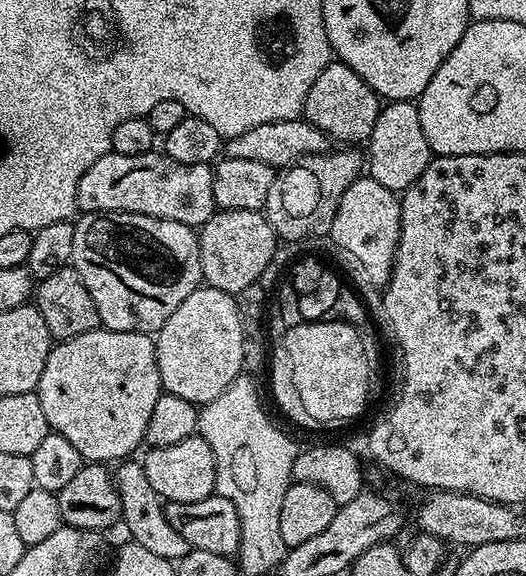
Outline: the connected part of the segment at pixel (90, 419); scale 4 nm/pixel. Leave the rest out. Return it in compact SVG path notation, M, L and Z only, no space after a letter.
M98 329L91 333L83 333L79 337L71 337L70 339L54 342L49 348L47 365L43 365L43 377L39 377L36 393L39 397L39 405L43 405L43 414L46 415L50 428L56 434L67 437L67 441L71 441L71 445L75 445L75 449L79 449L82 460L104 463L106 465L112 464L112 459L117 459L116 461L128 460L132 456L129 454L137 446L142 446L145 430L151 421L151 413L155 413L155 405L163 393L161 374L157 364L157 345L154 336L143 331L107 331Z

